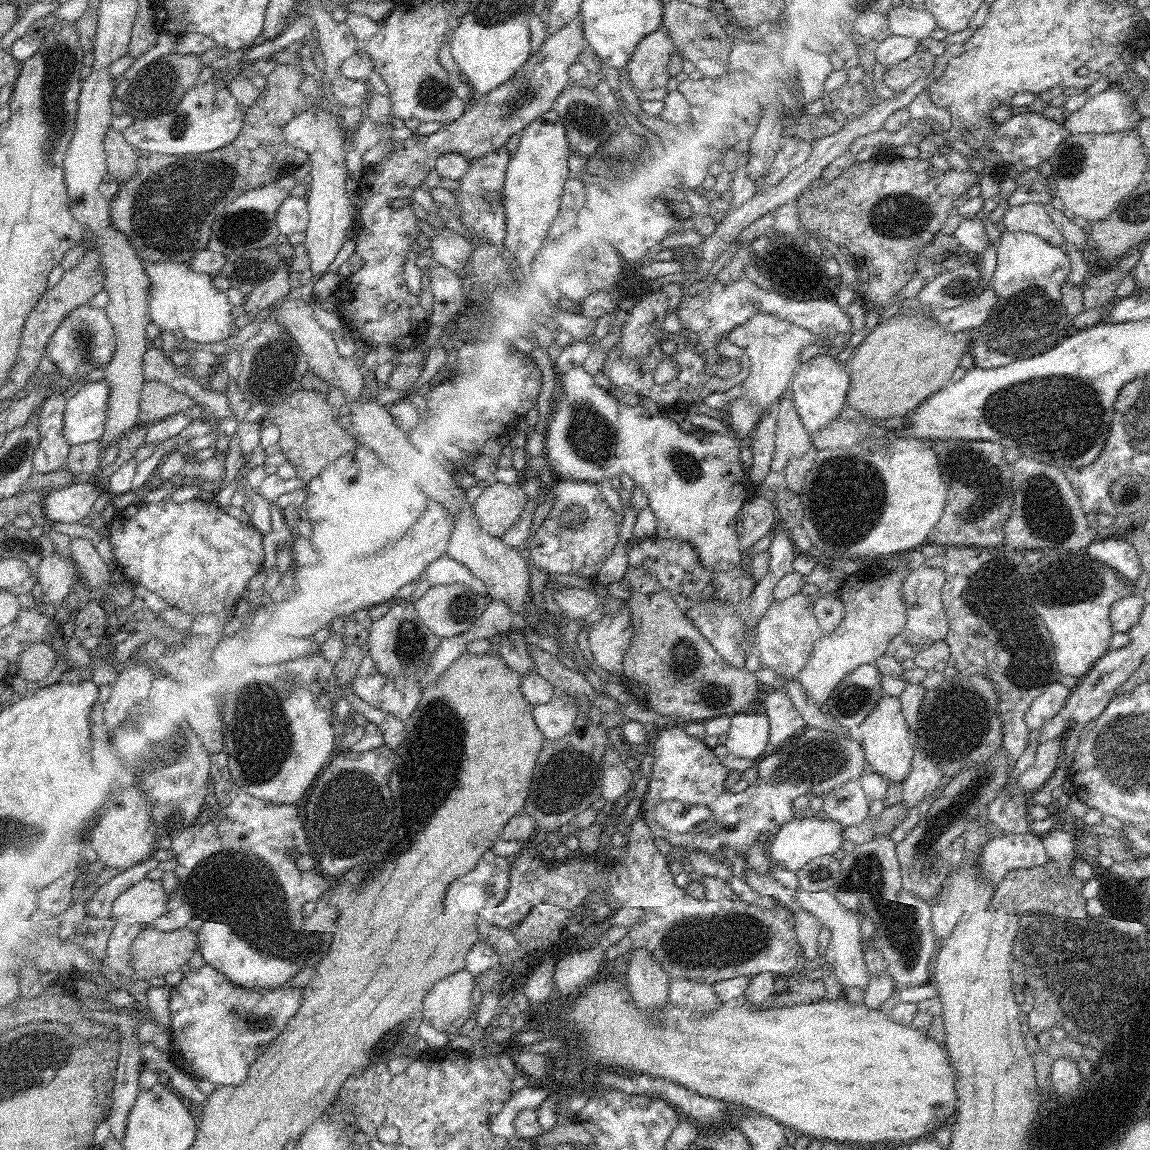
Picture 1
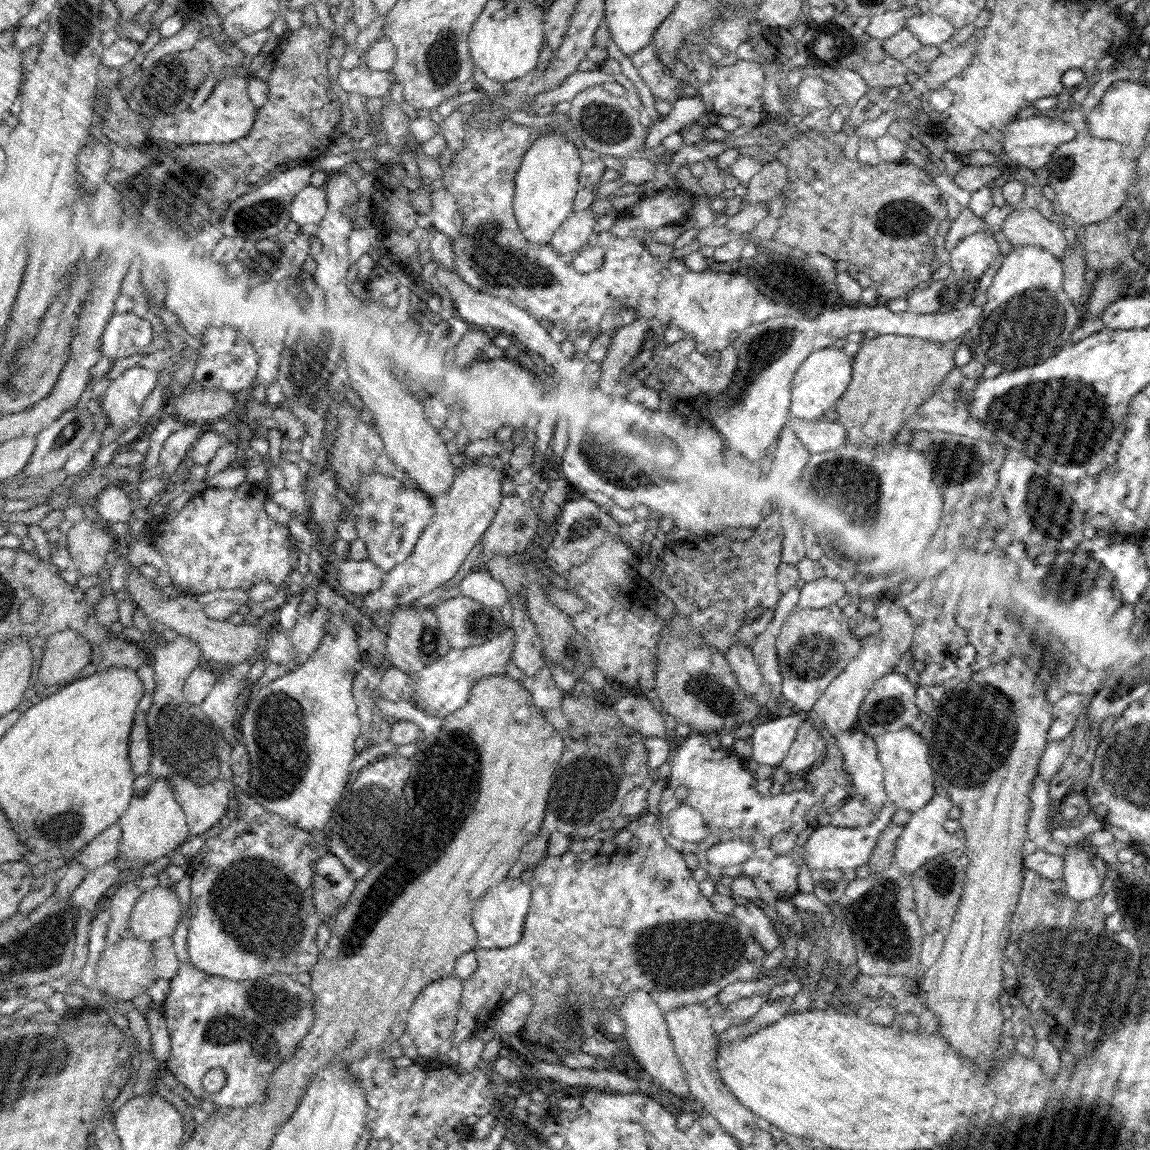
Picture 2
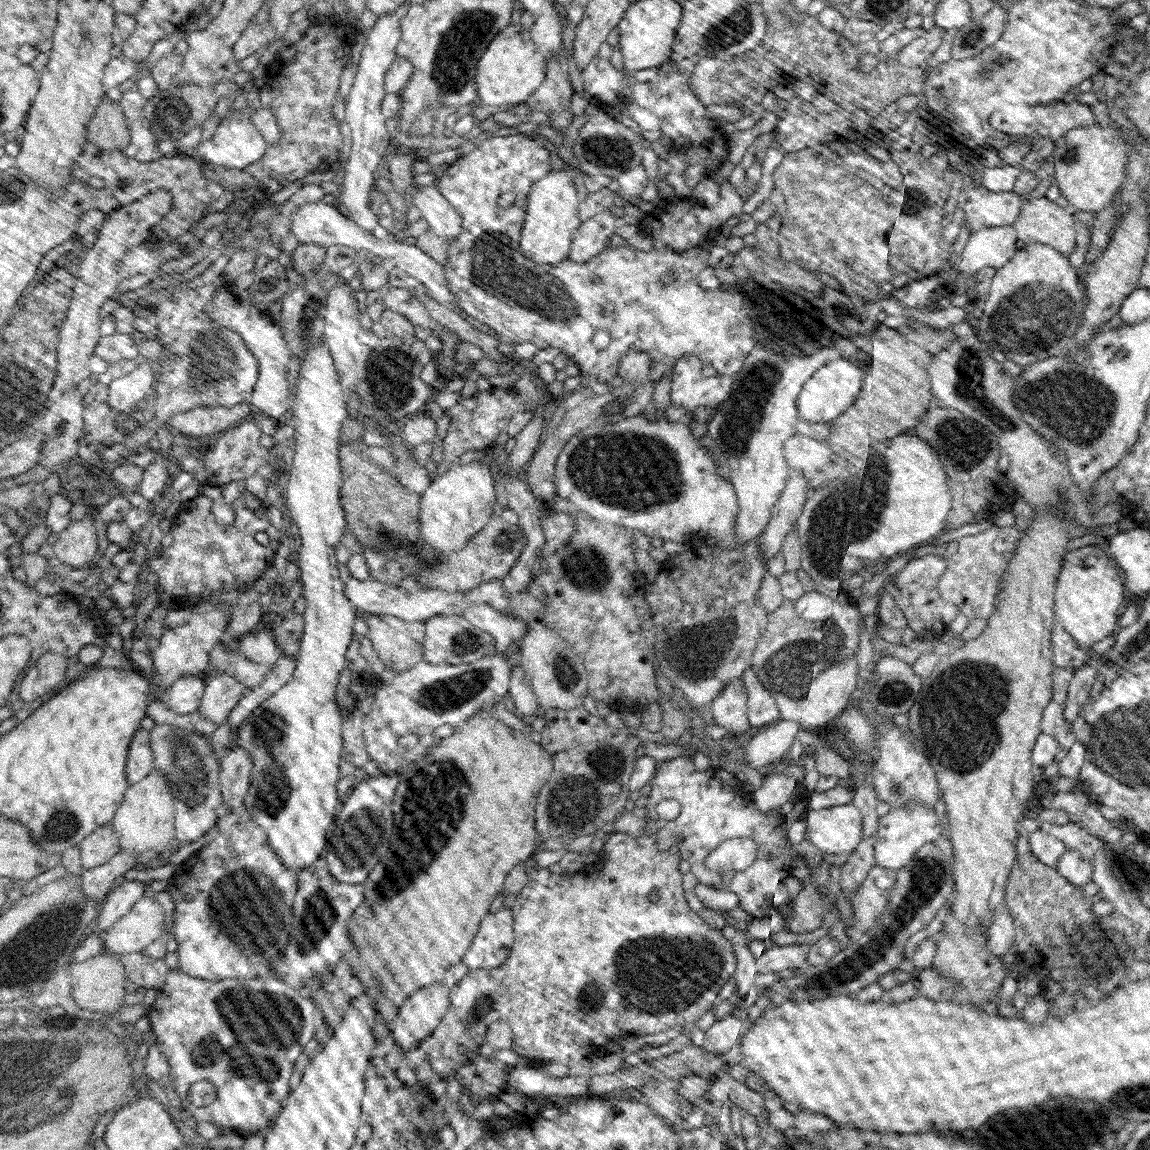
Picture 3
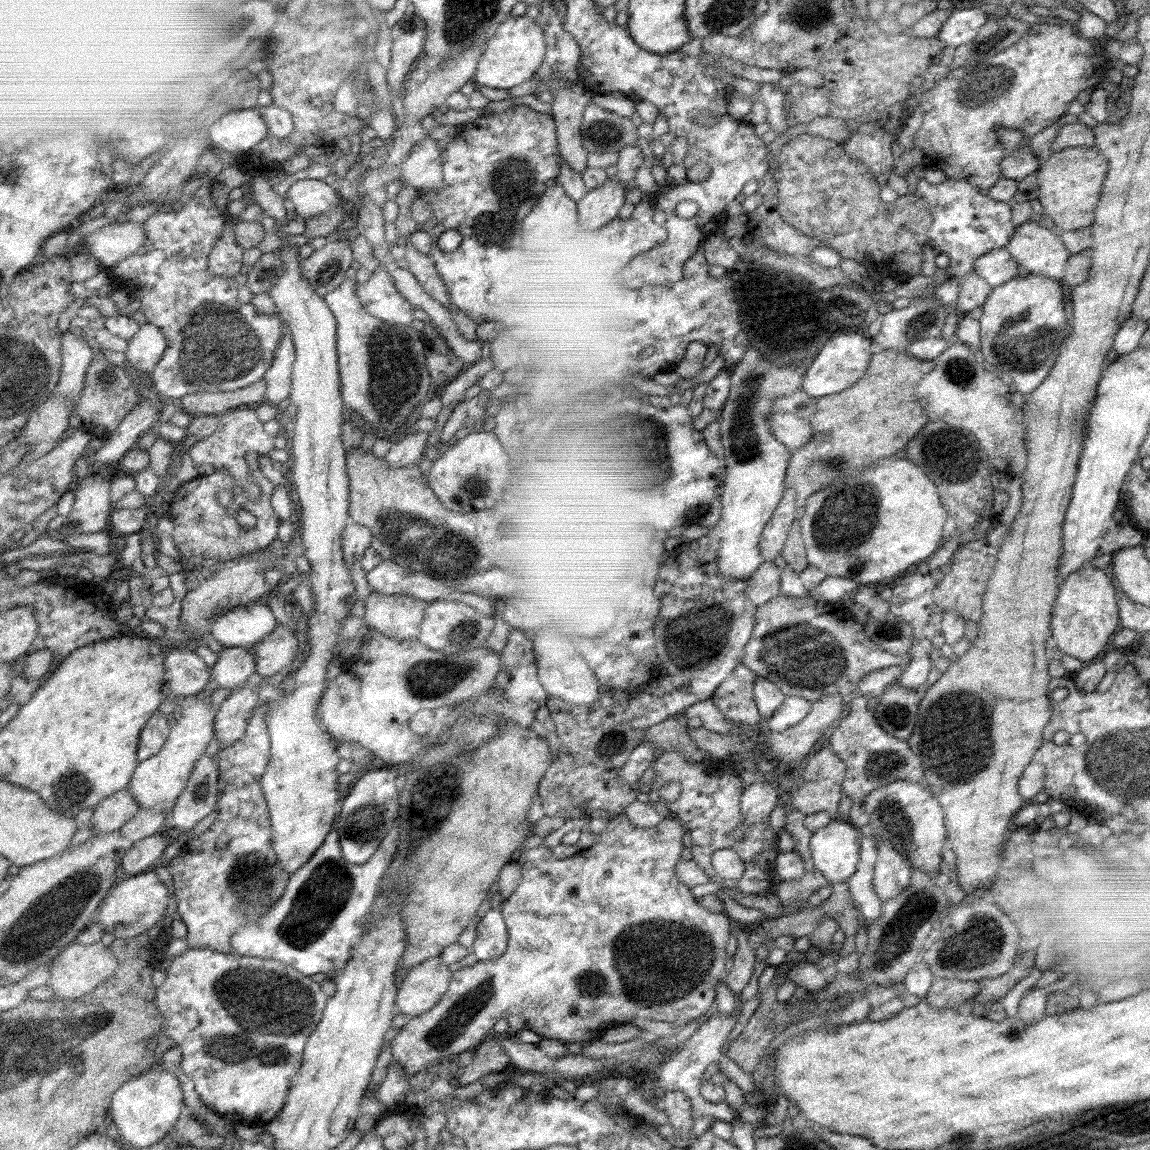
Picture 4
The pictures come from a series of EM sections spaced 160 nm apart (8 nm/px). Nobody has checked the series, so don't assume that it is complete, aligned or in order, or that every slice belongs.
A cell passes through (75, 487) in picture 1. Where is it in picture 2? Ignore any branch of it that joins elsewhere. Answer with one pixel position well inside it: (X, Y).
(114, 506)

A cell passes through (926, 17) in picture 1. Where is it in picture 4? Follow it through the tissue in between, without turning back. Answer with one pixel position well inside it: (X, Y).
(962, 25)

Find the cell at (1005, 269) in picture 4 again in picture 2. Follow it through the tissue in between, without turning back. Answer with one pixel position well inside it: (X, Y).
(974, 253)

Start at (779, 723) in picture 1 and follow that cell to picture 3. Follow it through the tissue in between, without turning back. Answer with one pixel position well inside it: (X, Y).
(777, 788)

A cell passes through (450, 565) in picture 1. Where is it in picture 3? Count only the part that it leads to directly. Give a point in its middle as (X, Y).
(505, 629)

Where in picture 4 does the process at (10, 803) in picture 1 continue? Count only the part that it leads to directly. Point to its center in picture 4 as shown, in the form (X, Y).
(79, 740)

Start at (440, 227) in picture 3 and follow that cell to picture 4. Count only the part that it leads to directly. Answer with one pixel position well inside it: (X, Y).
(423, 169)

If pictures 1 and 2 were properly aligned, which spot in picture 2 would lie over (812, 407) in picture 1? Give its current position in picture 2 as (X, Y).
(814, 410)

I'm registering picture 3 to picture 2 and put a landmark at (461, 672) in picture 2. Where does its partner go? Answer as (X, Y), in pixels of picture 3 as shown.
(449, 686)

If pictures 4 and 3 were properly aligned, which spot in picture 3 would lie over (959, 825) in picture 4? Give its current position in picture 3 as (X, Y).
(962, 807)

